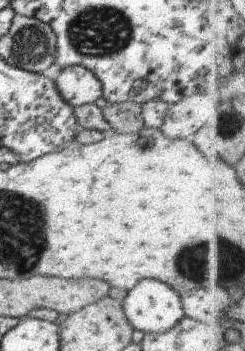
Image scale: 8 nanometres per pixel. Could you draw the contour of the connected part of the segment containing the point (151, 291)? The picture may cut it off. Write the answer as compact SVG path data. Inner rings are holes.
M144 279L123 300L126 318L136 329L164 333L185 317L181 295L162 281Z

